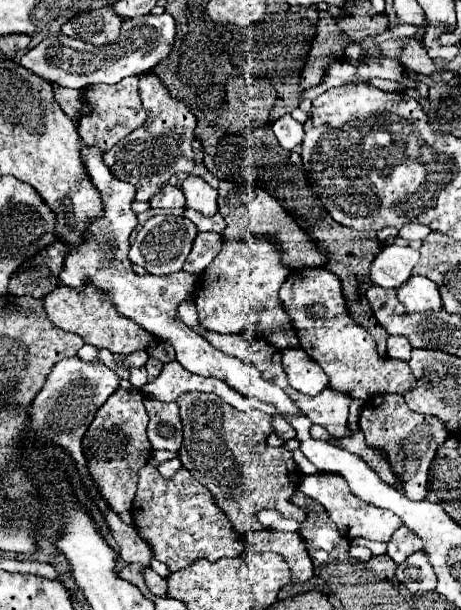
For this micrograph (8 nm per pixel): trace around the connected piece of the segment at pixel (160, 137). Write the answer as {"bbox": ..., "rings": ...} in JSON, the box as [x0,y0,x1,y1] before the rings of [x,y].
{"bbox":[104,73,196,201],"rings":[[[154,73],[140,77],[140,97],[148,113],[146,123],[132,131],[126,141],[122,139],[108,153],[104,153],[104,163],[118,179],[136,185],[136,201],[150,201],[150,197],[160,191],[156,187],[166,185],[172,175],[190,175],[194,171],[192,141],[196,137],[196,117],[186,101],[176,101],[176,97],[170,97],[170,91]]]}

